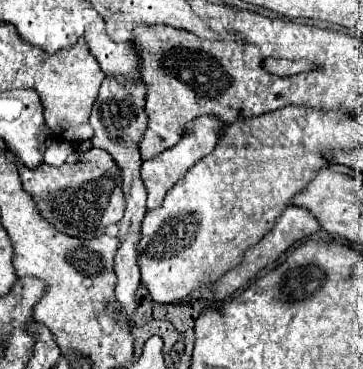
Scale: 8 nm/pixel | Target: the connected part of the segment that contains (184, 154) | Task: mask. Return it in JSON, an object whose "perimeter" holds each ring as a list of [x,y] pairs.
{"perimeter":[[[199,115],[199,117],[195,117],[191,121],[191,133],[185,133],[177,145],[173,145],[171,149],[163,151],[159,157],[143,161],[141,177],[143,177],[145,187],[147,187],[147,209],[159,207],[159,203],[163,201],[167,191],[175,185],[175,181],[179,181],[185,175],[185,171],[191,165],[195,165],[195,161],[199,161],[201,157],[209,155],[215,149],[217,141],[219,141],[219,129],[223,129],[223,121],[219,121],[219,117],[215,117],[215,115]]]}

